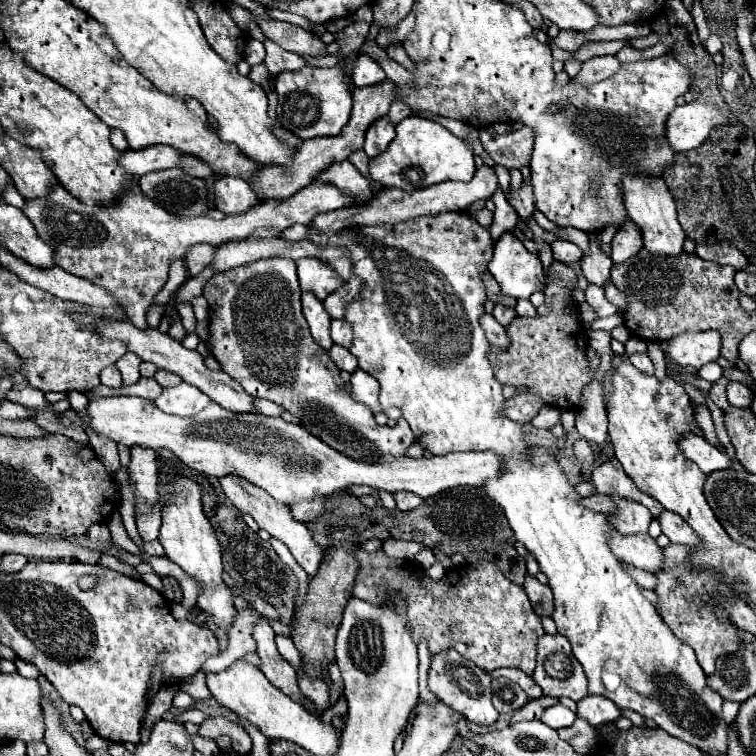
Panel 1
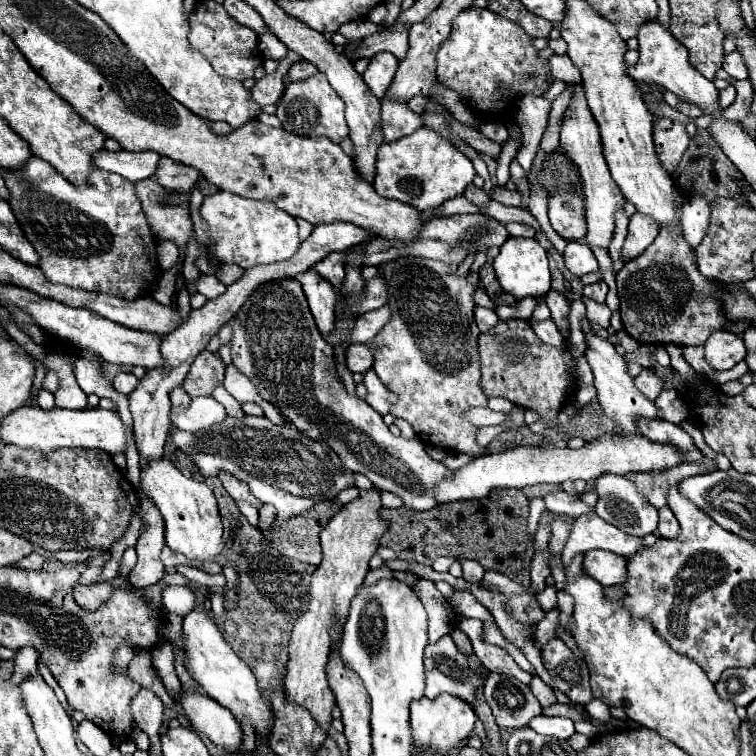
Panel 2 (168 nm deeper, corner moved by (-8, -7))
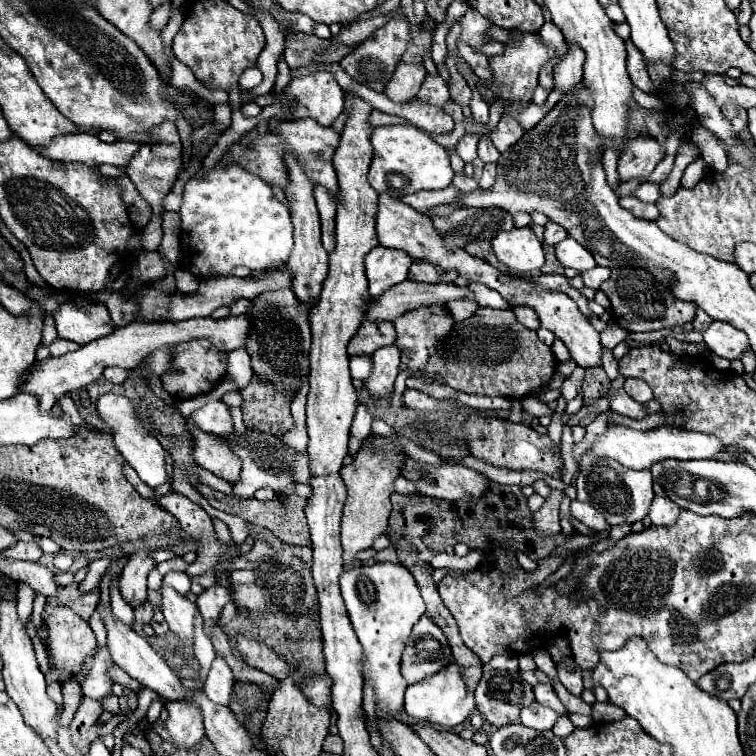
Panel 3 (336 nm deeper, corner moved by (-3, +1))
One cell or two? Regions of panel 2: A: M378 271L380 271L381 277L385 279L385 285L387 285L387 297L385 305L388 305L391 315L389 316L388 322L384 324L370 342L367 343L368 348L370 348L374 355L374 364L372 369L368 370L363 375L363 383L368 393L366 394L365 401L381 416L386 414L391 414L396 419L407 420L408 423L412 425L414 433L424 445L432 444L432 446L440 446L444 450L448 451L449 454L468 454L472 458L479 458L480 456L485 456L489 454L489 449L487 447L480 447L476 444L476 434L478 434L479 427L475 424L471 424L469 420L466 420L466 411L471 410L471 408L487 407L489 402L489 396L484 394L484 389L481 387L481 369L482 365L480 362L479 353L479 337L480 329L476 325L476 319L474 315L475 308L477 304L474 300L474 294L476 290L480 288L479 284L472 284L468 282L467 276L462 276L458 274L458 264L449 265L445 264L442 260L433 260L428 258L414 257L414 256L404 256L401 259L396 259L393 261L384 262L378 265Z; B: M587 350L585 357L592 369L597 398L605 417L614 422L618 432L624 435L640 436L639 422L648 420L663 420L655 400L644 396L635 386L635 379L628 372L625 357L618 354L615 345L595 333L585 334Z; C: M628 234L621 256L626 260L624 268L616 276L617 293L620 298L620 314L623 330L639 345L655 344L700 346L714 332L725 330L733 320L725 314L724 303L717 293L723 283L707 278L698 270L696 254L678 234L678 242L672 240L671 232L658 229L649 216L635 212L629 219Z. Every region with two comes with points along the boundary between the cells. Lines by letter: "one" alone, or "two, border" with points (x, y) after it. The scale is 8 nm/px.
A: two, border (373, 369), (377, 377), (396, 396), (396, 400), (389, 408), (389, 412)
B: one
C: two, border (658, 229), (653, 241), (643, 252), (632, 259), (628, 258), (626, 260)

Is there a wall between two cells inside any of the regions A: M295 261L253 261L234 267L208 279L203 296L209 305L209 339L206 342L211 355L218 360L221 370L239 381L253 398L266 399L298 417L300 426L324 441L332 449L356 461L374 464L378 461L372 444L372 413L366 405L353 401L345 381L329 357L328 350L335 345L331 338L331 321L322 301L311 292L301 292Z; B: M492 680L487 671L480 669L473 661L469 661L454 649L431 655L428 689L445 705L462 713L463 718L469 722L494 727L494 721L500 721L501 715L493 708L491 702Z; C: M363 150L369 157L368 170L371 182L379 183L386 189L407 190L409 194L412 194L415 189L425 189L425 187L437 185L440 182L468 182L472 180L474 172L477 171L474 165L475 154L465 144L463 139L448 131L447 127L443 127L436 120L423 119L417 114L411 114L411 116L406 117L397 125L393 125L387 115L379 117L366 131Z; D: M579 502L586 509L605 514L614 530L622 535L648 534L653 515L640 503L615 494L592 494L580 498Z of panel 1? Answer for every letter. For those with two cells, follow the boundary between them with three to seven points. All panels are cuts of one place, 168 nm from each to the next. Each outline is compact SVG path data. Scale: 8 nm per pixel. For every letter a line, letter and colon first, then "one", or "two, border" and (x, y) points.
A: two, border (301, 292), (301, 311), (311, 336), (327, 350)
B: one
C: two, border (395, 125), (394, 136), (391, 141), (378, 155), (369, 158)
D: two, border (607, 496), (614, 503), (615, 509), (605, 514)

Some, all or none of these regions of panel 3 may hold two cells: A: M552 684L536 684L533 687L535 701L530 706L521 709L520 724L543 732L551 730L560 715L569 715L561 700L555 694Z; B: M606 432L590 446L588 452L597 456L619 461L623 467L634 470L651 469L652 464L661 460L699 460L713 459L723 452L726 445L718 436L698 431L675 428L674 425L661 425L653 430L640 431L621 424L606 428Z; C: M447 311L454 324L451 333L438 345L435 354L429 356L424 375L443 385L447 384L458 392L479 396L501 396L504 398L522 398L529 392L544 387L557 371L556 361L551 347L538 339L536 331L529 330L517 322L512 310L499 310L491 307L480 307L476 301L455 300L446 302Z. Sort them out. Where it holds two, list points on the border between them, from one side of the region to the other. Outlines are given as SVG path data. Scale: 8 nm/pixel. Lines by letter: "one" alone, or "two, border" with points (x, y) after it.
A: two, border (536, 701), (549, 707), (559, 715)
B: one
C: two, border (479, 306), (468, 317), (454, 321)

